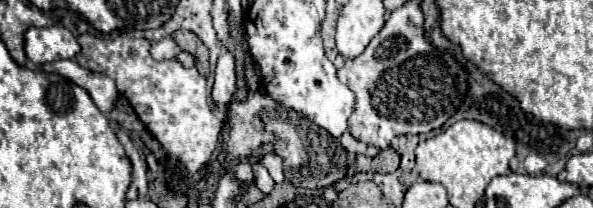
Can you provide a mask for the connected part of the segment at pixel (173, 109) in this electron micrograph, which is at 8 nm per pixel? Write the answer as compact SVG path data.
M127 30L101 34L87 32L79 36L81 52L75 56L77 64L87 70L103 72L117 82L117 90L131 102L139 120L159 140L163 150L177 158L188 171L198 172L217 148L223 122L215 116L209 100L205 78L197 68L185 68L177 58L157 62L151 58L151 42L137 38Z

